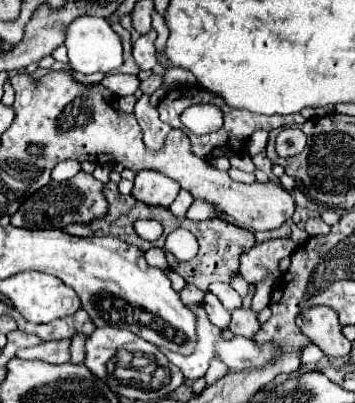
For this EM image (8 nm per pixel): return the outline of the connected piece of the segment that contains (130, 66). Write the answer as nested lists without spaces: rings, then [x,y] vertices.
[[[114,22],[112,28],[120,34],[120,38],[122,38],[122,46],[124,46],[124,64],[122,64],[118,70],[114,70],[114,72],[126,72],[126,74],[134,74],[134,76],[138,76],[140,68],[138,68],[136,60],[132,60],[132,42],[130,42],[130,32],[124,30],[124,28],[120,26],[120,22]]]

